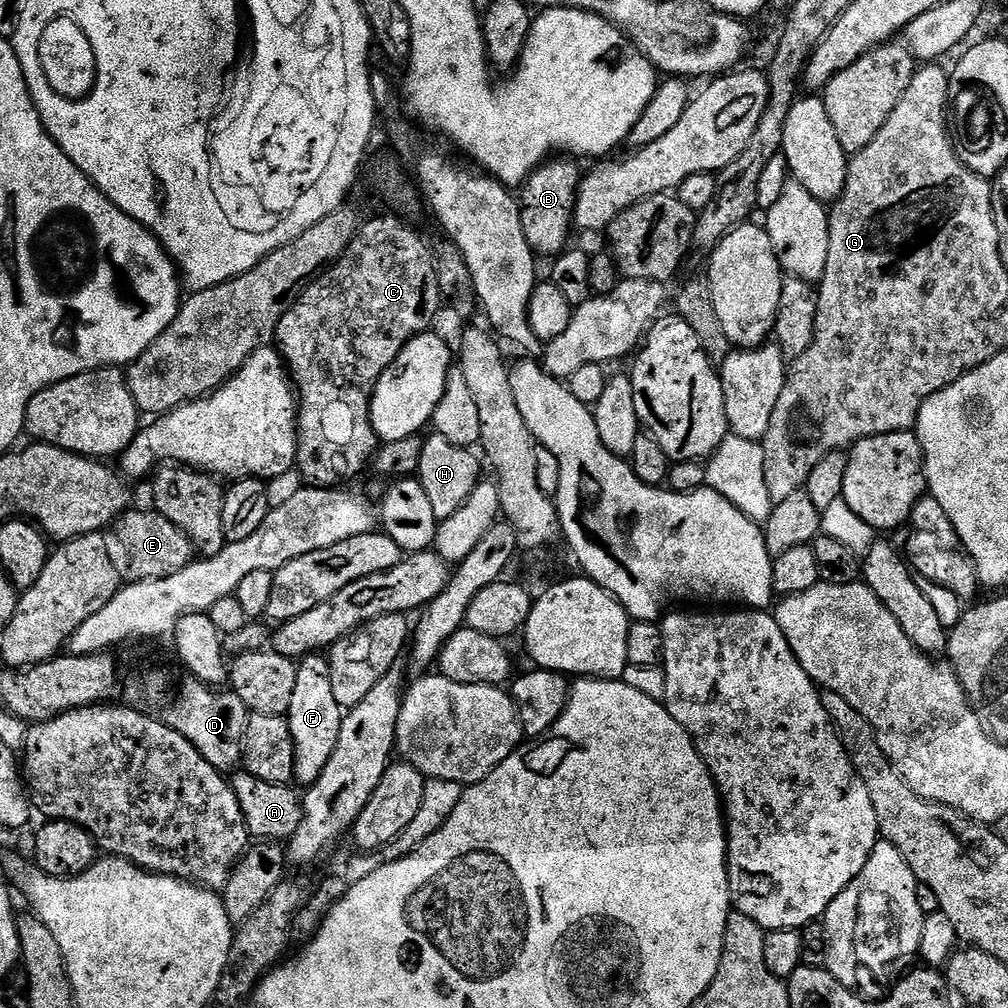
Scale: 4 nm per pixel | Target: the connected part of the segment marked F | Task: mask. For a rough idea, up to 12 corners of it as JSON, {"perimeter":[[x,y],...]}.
{"perimeter":[[320,654],[296,666],[294,780],[313,784],[345,713]]}

